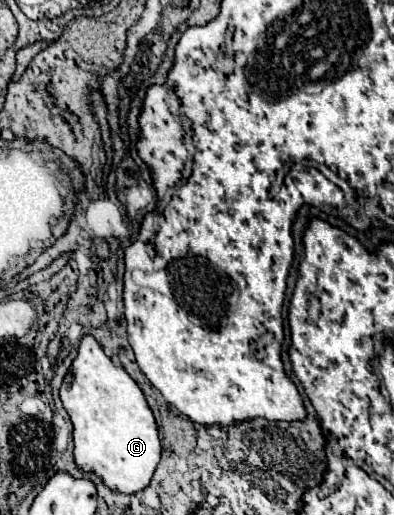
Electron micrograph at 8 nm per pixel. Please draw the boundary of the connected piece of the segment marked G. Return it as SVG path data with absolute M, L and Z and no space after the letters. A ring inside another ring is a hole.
M92 334L80 340L78 356L60 386L60 398L74 424L76 464L86 472L98 472L104 484L118 492L134 494L146 488L162 452L156 418L136 380L106 356Z

